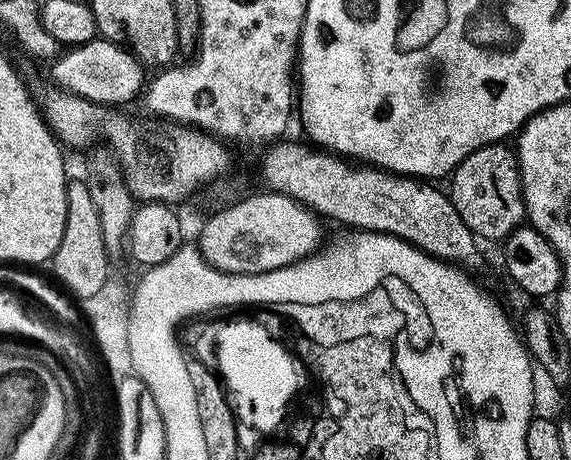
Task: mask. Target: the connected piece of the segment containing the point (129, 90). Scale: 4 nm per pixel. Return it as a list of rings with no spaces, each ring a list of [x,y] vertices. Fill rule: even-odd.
[[[95,39],[67,48],[53,59],[49,68],[57,88],[68,89],[84,99],[107,107],[122,107],[125,101],[132,100],[134,96],[135,100],[148,81],[147,70],[138,58],[122,46],[105,39]]]

